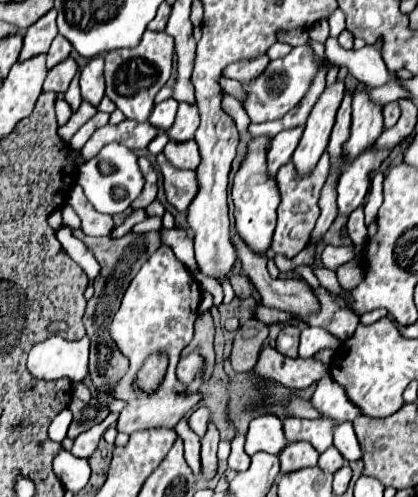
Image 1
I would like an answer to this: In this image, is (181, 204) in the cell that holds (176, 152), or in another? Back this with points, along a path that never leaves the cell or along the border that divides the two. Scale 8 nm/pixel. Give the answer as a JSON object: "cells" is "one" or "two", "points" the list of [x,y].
{"cells":"two","points":[[162,153],[167,157],[167,160],[169,160],[169,162],[173,164],[173,166],[176,166],[180,169],[189,169],[194,171]]}

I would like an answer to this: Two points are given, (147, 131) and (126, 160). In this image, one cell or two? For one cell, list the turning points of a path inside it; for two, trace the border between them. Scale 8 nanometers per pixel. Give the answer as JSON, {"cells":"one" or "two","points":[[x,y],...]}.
{"cells":"two","points":[[86,161],[94,158],[103,146],[110,143],[124,144],[127,148],[137,153]]}

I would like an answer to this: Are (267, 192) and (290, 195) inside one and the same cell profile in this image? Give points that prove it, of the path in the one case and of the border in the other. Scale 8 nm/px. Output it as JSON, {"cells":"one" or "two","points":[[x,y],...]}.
{"cells":"two","points":[[271,248],[273,234],[277,223],[276,211],[280,204],[280,192],[276,183],[276,177]]}

